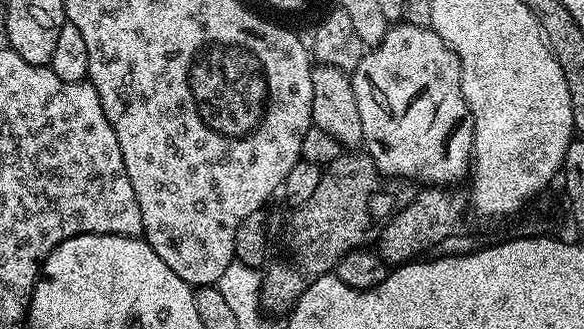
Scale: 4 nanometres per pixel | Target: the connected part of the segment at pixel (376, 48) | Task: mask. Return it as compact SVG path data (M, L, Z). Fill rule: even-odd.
M397 23L390 27L383 35L380 45L374 45L366 52L364 59L351 71L353 90L355 91L355 103L359 103L359 119L363 123L363 149L369 154L375 163L377 172L389 179L404 179L409 183L425 181L429 187L453 187L457 181L466 180L471 169L473 159L473 117L469 114L467 103L461 94L461 68L459 59L439 39L439 35L431 27L424 25L410 25L408 23Z

